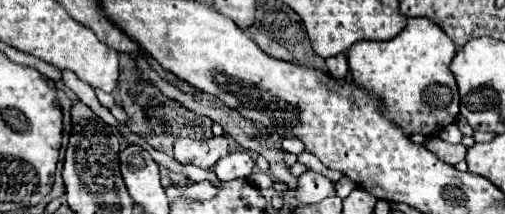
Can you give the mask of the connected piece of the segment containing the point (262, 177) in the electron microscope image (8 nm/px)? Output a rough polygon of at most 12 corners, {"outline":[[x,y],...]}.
{"outline":[[263,172],[252,173],[249,177],[252,185],[259,189],[275,188],[288,190],[284,183],[274,183]]}

